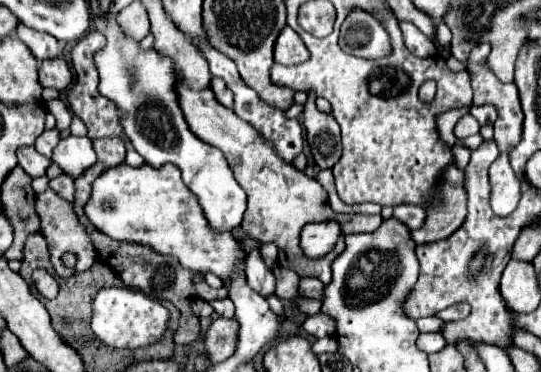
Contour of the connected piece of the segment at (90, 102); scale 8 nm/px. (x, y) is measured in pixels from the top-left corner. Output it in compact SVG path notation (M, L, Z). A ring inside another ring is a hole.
M91 30L91 32L89 32L85 38L81 38L81 40L77 42L77 46L73 48L71 60L73 60L75 80L73 80L73 84L69 86L69 90L67 90L67 102L69 102L71 110L73 110L73 114L79 116L79 118L85 122L85 126L87 126L87 130L89 130L89 132L87 132L87 138L89 138L89 140L99 140L99 138L117 136L117 138L121 138L121 140L125 142L127 148L131 148L129 138L125 138L125 132L123 132L123 128L121 128L121 116L123 116L123 112L117 112L117 106L115 106L109 98L101 96L99 90L97 90L97 68L95 68L93 56L95 56L101 48L105 48L105 36L103 36L101 32L97 32L97 30Z

